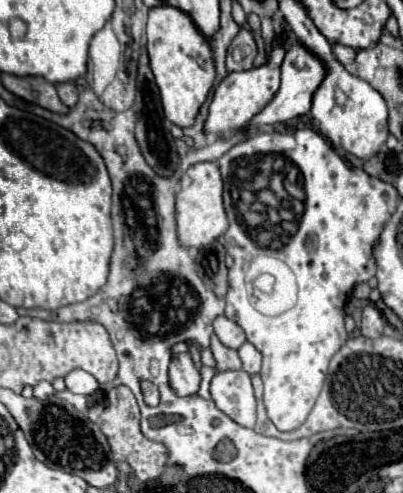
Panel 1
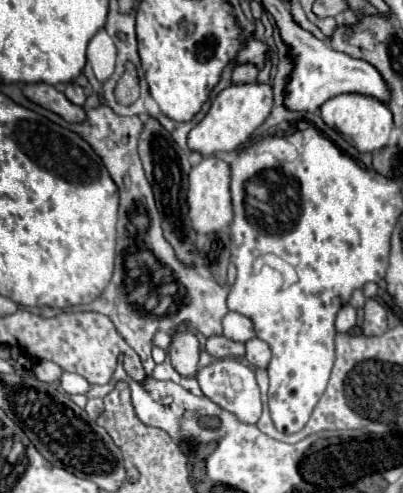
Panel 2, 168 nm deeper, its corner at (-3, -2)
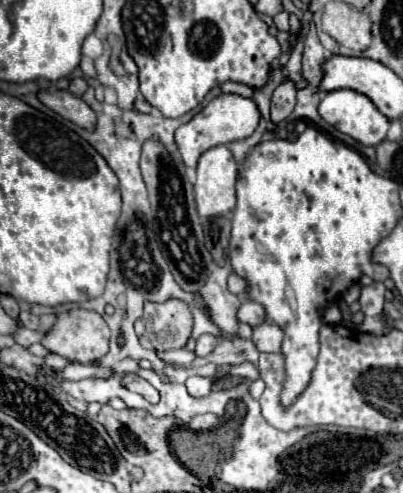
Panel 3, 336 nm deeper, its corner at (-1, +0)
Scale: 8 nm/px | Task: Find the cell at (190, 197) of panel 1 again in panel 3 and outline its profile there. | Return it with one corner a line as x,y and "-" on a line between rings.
225,145
205,151
197,165
195,203
201,217
223,217
235,209
237,163

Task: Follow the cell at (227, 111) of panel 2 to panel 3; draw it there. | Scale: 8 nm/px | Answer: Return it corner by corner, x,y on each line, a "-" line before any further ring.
223,93
223,95
215,97
201,113
197,113
189,123
181,125
175,131
175,141
177,141
179,153
183,157
183,163
187,167
197,167
199,155
203,151
217,147
217,145
227,145
227,143
243,141
243,139
251,137
259,125
259,119
261,119
261,113
253,99
247,99
247,97
241,97
235,93

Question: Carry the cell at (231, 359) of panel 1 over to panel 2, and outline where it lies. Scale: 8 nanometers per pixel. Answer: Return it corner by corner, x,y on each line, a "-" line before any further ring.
213,335
213,337
209,337
205,349
207,349
207,353
209,353
213,359
245,357
245,343
237,343
237,341
225,339
223,335

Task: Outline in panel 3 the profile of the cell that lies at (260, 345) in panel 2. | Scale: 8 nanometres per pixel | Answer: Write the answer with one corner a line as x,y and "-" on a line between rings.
267,323
255,327
251,337
251,341
261,353
277,353
281,339
283,339
283,331
277,325
267,325

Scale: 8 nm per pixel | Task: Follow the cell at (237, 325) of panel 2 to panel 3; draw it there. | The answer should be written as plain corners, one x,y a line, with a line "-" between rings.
243,301
239,311
237,311
237,321
239,323
247,323
249,327
257,327
265,321
263,317
263,307
255,305
253,301

